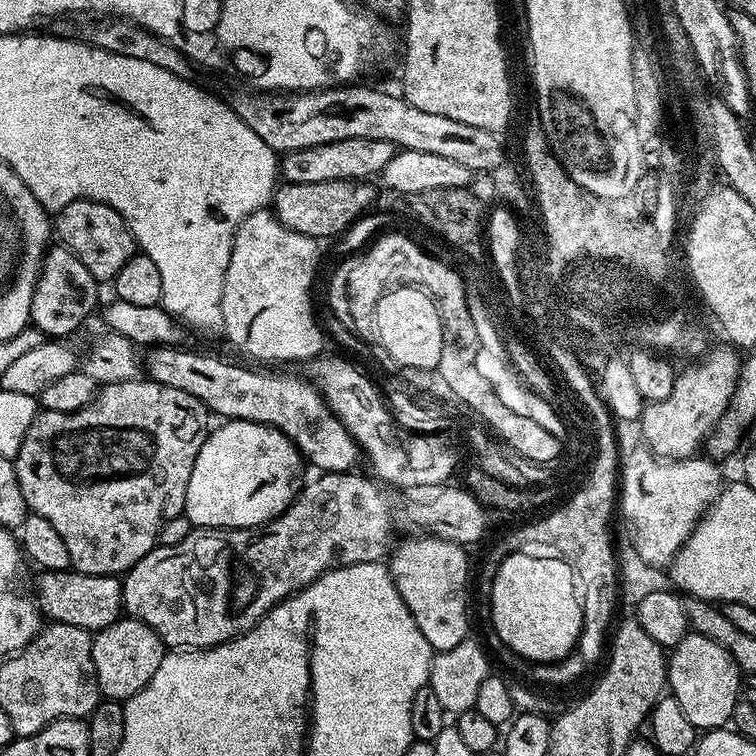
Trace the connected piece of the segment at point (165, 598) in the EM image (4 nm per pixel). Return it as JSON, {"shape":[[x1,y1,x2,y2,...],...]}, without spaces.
{"shape":[[356,470,351,472,320,472,317,475,317,480,312,480,309,484,307,481,301,487,300,491,296,494,295,500,292,501,291,506,285,512,280,516,275,516,272,520,267,520,264,524,259,524,257,528,193,527,192,533,186,538,182,538,182,542,178,542,174,546,160,544,153,548,150,554,146,554,146,558,139,560,129,572,123,573,123,611,131,619,146,622,146,626,150,626,156,631,162,638,162,642,169,649,195,650,198,648,212,648,216,644,226,643,228,640,233,640,248,632,279,602,284,601,289,596,295,595,304,588,309,588,322,574,326,574,335,568,345,568,346,566,354,566,355,564,375,564,383,561,393,547,394,539,392,540,392,535,395,534,396,528,398,531,404,532,400,534,427,534,437,536,439,540,449,540,461,546,478,543,483,538,484,531,488,528,489,513,468,493,467,488,463,486,455,488,452,482,445,482,442,484,423,484,422,486,414,486,413,488,401,490,395,486,385,486,383,483,377,482,367,475,365,475,366,477,359,476,358,473,359,471]]}

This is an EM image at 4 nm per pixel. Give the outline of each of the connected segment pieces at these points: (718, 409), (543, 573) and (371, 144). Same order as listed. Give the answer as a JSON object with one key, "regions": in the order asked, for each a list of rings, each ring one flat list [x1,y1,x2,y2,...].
{"regions":[[[712,346,703,356,692,364,693,368,681,371,674,382,674,390,670,390,670,398,665,400,653,400,643,405,643,412,638,421,640,432,648,443,647,451,657,458,666,460,686,460,697,455,702,445,707,441,709,432,715,428,725,410,728,408,730,398,736,389,736,383,740,380,742,367,741,357,737,349,732,346,717,348]],[[511,553,493,578,490,627,510,650,532,664,564,660,579,645,582,630,578,585,571,566,558,558]],[[342,138,338,142,326,142,322,146,310,146,306,150,283,153,278,164,278,172,285,181,290,183,334,182,335,180,368,182,374,178,371,176,379,177,383,173,384,167,390,162,390,158,396,156,397,151,396,145,390,142,378,142,366,138]]]}

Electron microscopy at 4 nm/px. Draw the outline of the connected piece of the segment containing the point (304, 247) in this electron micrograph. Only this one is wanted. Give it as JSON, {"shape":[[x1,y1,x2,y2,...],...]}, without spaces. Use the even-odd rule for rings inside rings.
{"shape":[[272,210,251,212,251,214,236,227,234,242,230,250,230,262,226,266,226,278,222,286,222,302,220,305,222,306,222,322,224,323,222,336,225,336,225,338,232,343,232,348,238,355,245,356,245,358,240,358,248,362,255,362,260,366,284,366,280,364,296,364,299,360,311,362,325,351,324,332,316,325,316,316,312,313,312,279,316,276,316,263,320,260,320,252,316,249,316,246,318,246,318,244,315,239,284,226]]}

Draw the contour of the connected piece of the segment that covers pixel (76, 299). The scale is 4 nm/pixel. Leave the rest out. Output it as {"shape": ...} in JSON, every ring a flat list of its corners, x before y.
{"shape":[[63,246,49,247,40,265,40,277,34,290,30,306,30,324,45,338,68,338,88,320,88,315,96,308,96,288,98,282,70,249]]}

